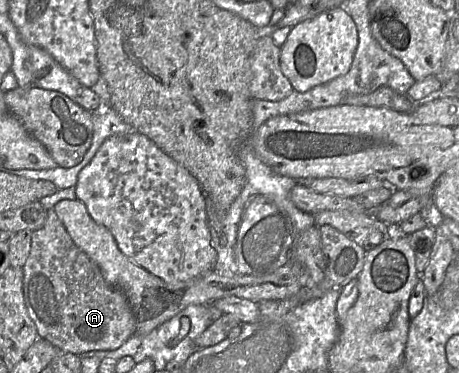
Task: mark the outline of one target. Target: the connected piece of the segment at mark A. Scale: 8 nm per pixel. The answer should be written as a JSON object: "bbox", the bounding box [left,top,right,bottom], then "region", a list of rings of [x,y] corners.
{"bbox":[23,208,136,355],"region":[[[53,208],[48,210],[44,226],[41,229],[32,232],[31,252],[23,267],[23,292],[28,313],[36,324],[39,337],[52,343],[61,352],[72,353],[75,355],[80,355],[89,351],[115,350],[123,345],[135,334],[136,330],[136,320],[124,293],[106,283],[98,265],[75,245]]]}

